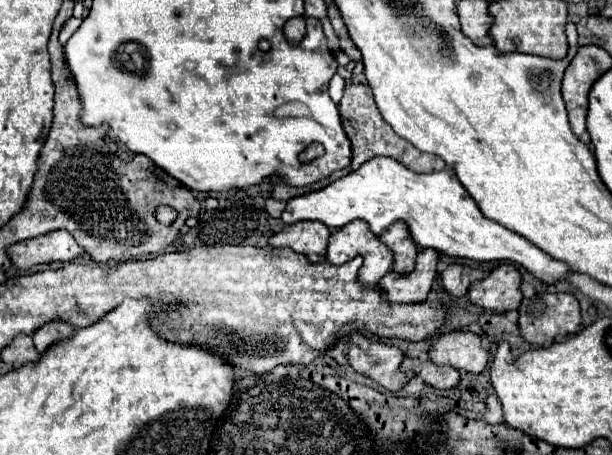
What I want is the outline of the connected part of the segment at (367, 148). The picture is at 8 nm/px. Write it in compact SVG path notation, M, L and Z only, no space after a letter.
M348 84L344 88L344 96L340 100L340 118L342 118L344 132L348 134L350 144L352 144L352 162L346 168L348 172L354 172L360 164L364 164L366 160L370 160L374 156L392 156L392 158L396 158L398 162L402 162L404 166L408 166L414 172L434 172L434 170L442 170L446 166L446 162L440 156L416 150L408 140L400 138L390 128L390 124L384 122L384 118L380 116L378 108L376 108L376 102L374 102L370 86Z

